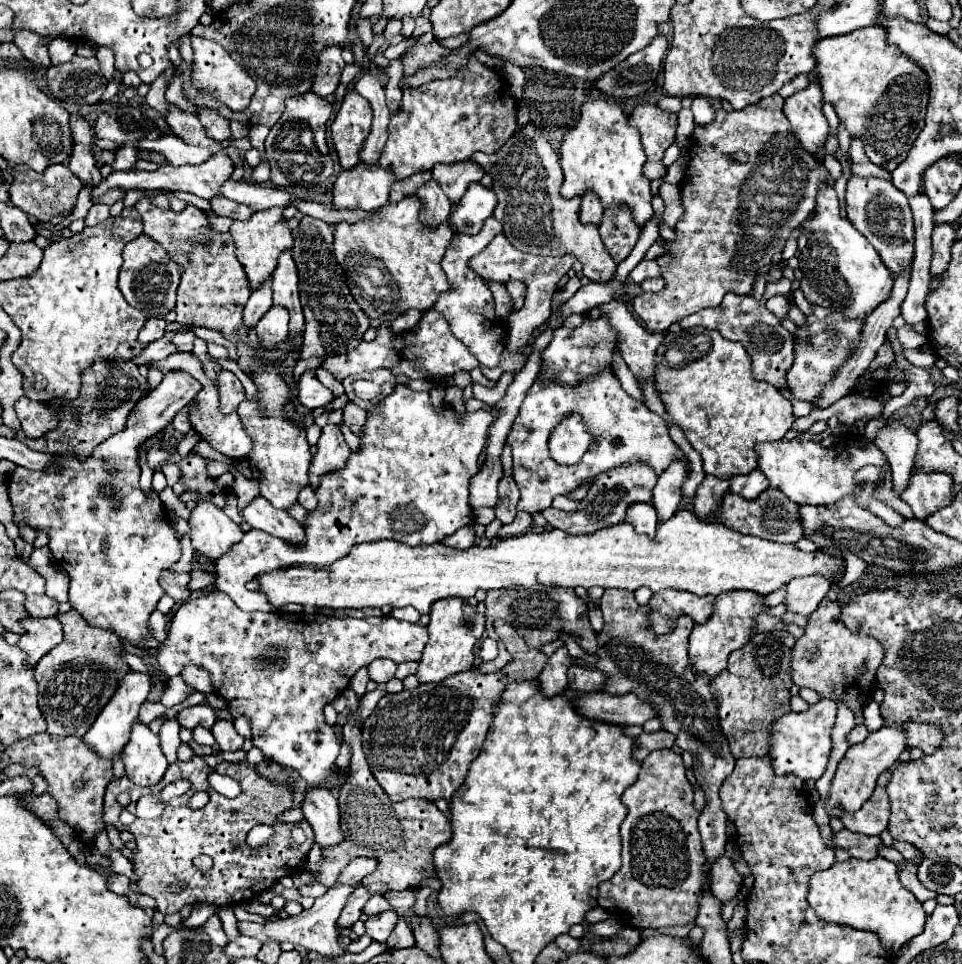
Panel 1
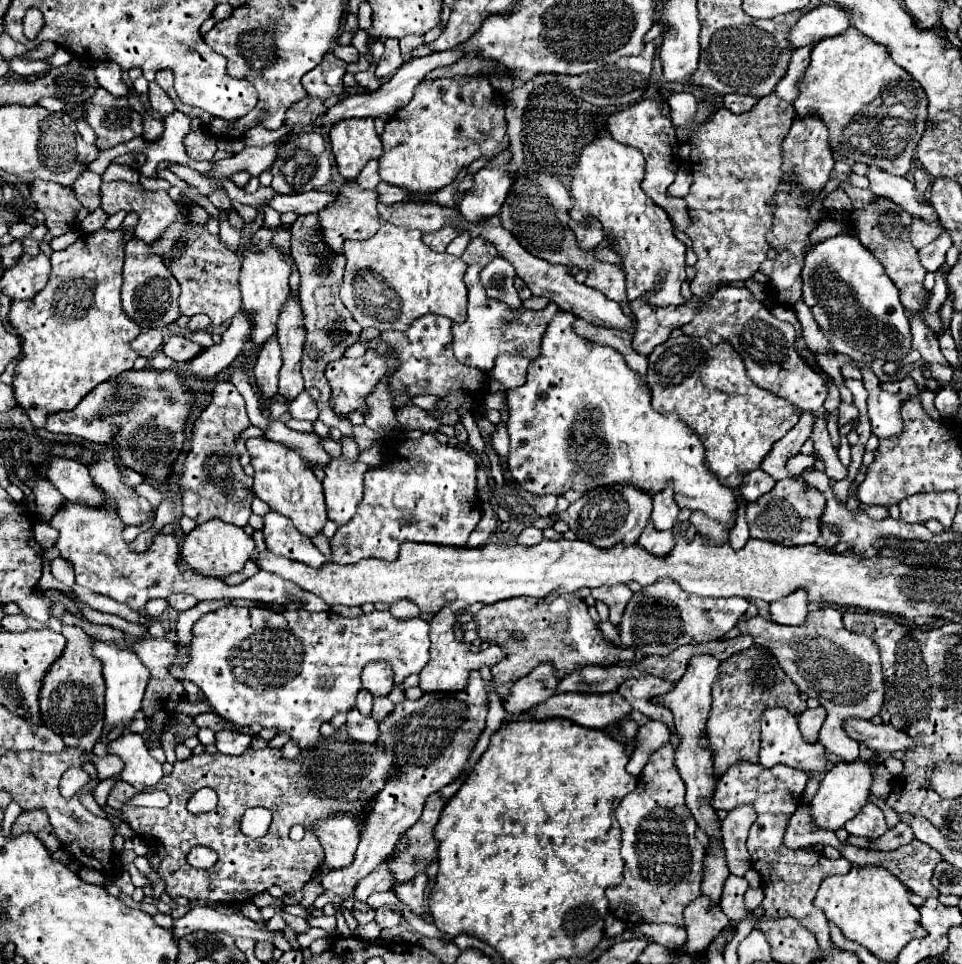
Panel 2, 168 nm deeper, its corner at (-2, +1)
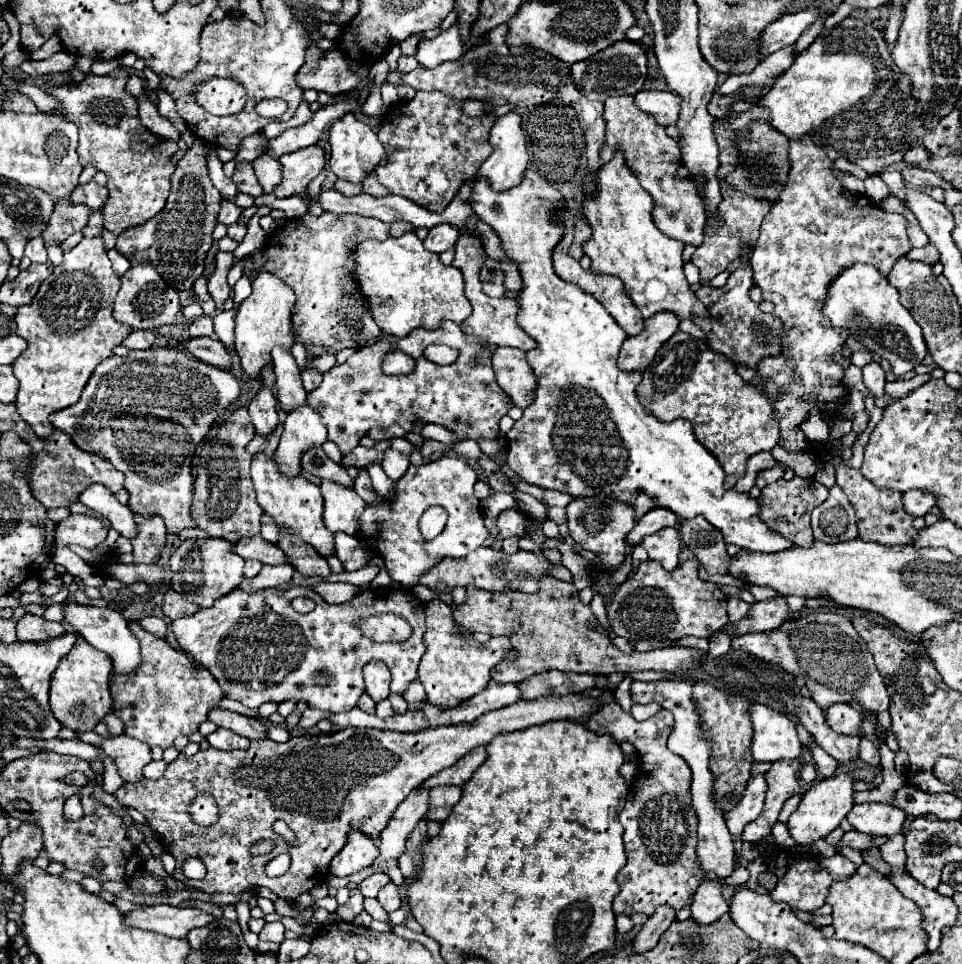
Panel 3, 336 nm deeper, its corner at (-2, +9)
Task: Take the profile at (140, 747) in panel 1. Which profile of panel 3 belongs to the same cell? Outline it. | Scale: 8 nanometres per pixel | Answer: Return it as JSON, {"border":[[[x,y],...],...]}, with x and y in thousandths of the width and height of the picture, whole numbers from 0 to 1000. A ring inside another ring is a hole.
{"border":[[[89,758],[89,760],[81,760],[81,765],[87,771],[94,771],[94,773],[108,777],[110,783],[114,783],[119,787],[125,806],[129,810],[135,810],[135,812],[146,810],[148,798],[158,789],[156,775],[139,765],[133,765],[133,762],[108,767],[108,765],[100,762],[98,758]]]}

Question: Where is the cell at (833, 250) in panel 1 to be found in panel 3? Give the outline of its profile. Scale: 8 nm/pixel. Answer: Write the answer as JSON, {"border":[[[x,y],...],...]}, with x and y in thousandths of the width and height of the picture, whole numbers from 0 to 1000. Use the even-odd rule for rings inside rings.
{"border":[[[888,273],[875,279],[875,283],[867,287],[861,298],[854,327],[861,329],[869,341],[879,341],[881,348],[886,348],[909,368],[923,372],[931,389],[948,385],[965,366],[956,337],[936,314],[933,300],[929,300],[929,296],[925,296],[923,289],[909,279],[909,275]]]}

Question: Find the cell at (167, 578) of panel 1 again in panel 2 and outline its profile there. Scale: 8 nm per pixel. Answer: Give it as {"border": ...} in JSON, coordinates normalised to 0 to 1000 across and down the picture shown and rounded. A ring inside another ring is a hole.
{"border":[[[183,615],[183,617],[177,617],[175,619],[175,628],[181,630],[183,634],[193,634],[193,632],[200,632],[206,623],[200,619],[200,617],[189,617],[189,615]]]}

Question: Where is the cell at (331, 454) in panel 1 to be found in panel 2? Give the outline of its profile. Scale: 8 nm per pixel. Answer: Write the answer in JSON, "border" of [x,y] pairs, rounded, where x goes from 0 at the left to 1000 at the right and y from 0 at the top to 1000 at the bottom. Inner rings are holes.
{"border":[[[345,476],[343,482],[339,482],[339,495],[335,503],[339,513],[341,538],[347,540],[351,547],[360,545],[368,536],[370,526],[376,520],[376,495],[383,487],[389,484],[362,480],[358,476]]]}

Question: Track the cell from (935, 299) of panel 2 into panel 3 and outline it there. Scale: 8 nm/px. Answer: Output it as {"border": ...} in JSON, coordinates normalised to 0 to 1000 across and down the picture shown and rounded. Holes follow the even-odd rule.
{"border":[[[960,387],[960,389],[952,389],[952,391],[946,393],[946,395],[927,395],[927,397],[921,399],[921,408],[923,408],[925,412],[929,412],[929,414],[936,414],[936,412],[944,410],[948,404],[960,399],[960,397],[967,395],[967,393],[969,393],[969,389],[967,389],[967,387]]]}

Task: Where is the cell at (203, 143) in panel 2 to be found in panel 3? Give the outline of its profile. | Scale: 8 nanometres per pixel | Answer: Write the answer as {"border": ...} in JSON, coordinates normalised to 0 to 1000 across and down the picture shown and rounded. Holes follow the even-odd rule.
{"border":[[[204,144],[183,171],[183,177],[179,182],[179,198],[173,209],[173,215],[156,229],[131,238],[127,244],[123,244],[121,252],[121,258],[137,273],[160,273],[166,285],[185,302],[198,300],[202,291],[210,285],[212,265],[220,254],[220,240],[227,229],[231,202],[216,184],[214,159],[218,155],[220,150],[216,146]]]}

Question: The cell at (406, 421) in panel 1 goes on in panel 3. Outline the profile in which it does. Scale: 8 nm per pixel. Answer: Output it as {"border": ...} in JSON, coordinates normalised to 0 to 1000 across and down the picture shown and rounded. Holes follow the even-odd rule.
{"border":[[[462,472],[437,484],[426,482],[424,489],[410,501],[407,516],[395,516],[395,520],[380,524],[372,540],[372,555],[380,567],[399,580],[401,592],[412,605],[430,609],[435,599],[451,588],[459,578],[482,578],[507,559],[509,553],[499,532],[499,520],[493,513],[495,499],[495,489],[482,476],[472,472]],[[449,524],[464,528],[466,543],[455,557],[441,561],[435,538]]]}

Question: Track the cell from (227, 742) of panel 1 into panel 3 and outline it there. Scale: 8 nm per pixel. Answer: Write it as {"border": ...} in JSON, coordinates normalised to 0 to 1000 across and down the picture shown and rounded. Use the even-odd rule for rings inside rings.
{"border":[[[225,756],[220,762],[214,765],[216,771],[225,777],[256,777],[258,775],[258,767],[256,765],[249,765],[241,758],[235,758],[235,756]]]}

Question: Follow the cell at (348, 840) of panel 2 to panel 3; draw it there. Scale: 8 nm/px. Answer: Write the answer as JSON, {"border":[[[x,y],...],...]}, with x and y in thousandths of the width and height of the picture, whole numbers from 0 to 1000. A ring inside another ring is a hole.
{"border":[[[366,860],[356,883],[343,893],[343,906],[349,910],[362,910],[378,899],[385,899],[393,889],[393,879],[374,860]]]}

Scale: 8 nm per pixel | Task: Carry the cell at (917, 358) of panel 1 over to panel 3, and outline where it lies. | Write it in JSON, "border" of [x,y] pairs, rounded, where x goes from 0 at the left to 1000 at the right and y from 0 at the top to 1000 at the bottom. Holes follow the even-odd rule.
{"border":[[[906,374],[896,382],[896,389],[898,389],[898,399],[902,401],[902,406],[909,410],[909,412],[917,412],[921,410],[919,401],[921,401],[920,385],[917,385],[917,381],[913,379],[913,376]]]}

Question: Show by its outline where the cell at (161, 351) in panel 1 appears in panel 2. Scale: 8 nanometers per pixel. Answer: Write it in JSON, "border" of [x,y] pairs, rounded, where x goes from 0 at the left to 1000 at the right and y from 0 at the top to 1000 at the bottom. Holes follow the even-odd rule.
{"border":[[[183,348],[183,350],[177,350],[177,354],[173,354],[168,358],[168,364],[175,370],[179,370],[181,374],[191,374],[193,377],[193,374],[198,374],[204,368],[210,366],[210,358],[204,358],[198,352],[193,352],[189,348]]]}

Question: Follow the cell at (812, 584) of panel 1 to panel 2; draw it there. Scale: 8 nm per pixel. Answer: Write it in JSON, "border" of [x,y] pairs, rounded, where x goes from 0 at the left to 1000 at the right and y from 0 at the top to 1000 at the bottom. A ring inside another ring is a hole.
{"border":[[[832,611],[830,615],[823,615],[815,621],[800,626],[798,636],[800,636],[800,644],[805,644],[809,648],[834,648],[834,644],[840,638],[838,615],[834,615],[834,611]]]}

